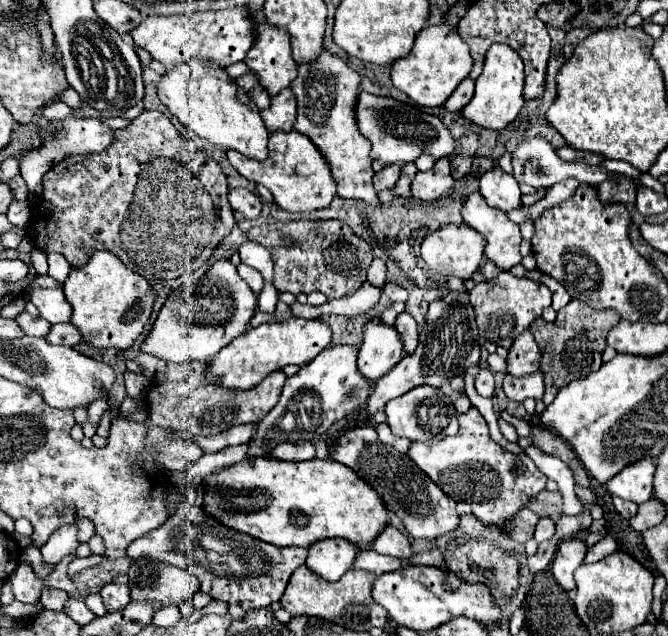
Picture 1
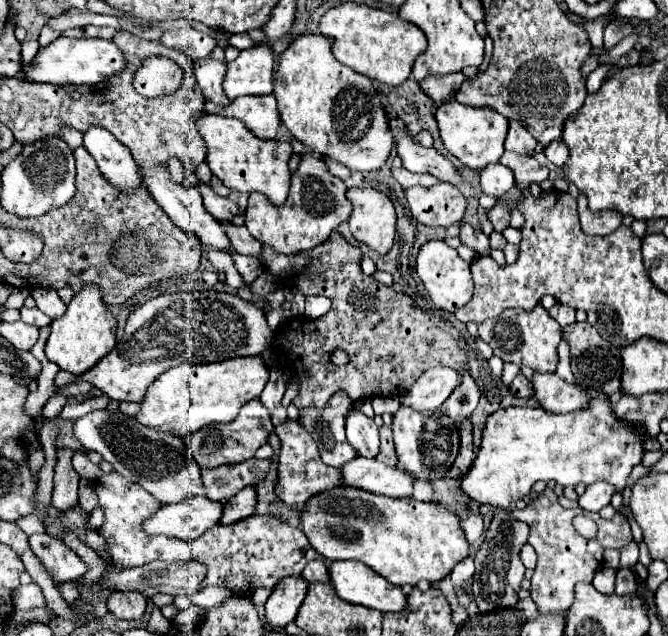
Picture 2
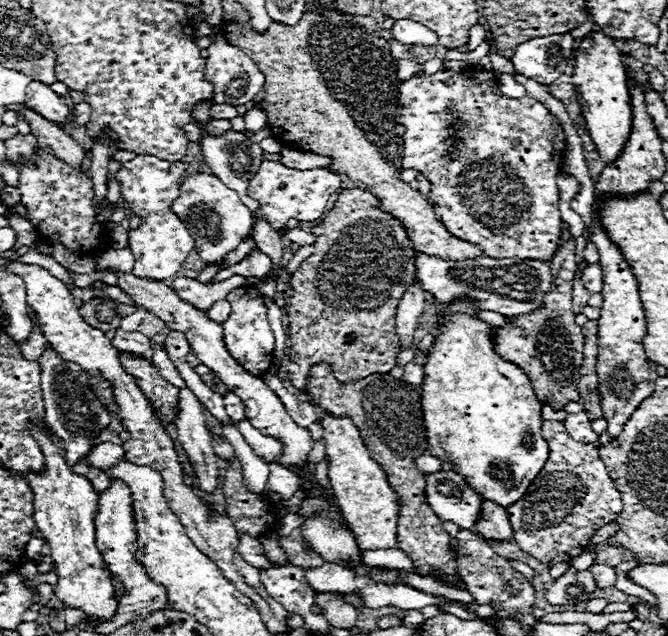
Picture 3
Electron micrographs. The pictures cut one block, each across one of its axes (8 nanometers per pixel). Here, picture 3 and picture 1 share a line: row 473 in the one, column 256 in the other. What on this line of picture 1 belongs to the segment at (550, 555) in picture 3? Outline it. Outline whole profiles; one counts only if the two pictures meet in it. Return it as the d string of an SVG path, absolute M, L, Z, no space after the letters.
M184 502L174 516L160 528L148 532L128 546L130 558L152 558L172 566L186 568L200 580L200 590L214 600L224 600L230 606L232 618L242 618L252 608L264 608L278 602L286 590L292 572L306 562L308 548L278 548L262 540L228 530L218 522L208 522L200 506Z

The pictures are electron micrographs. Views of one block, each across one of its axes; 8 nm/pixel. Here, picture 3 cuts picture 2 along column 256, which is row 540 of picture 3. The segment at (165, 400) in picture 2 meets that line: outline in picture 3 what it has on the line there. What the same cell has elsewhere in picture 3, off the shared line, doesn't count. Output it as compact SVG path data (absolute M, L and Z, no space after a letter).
M322 412L318 422L322 424L322 442L326 444L328 460L328 480L334 490L336 504L356 536L356 542L362 550L376 548L396 548L396 526L398 526L398 500L386 480L384 470L368 456L368 450L362 442L362 436L354 422L348 416L336 416Z

